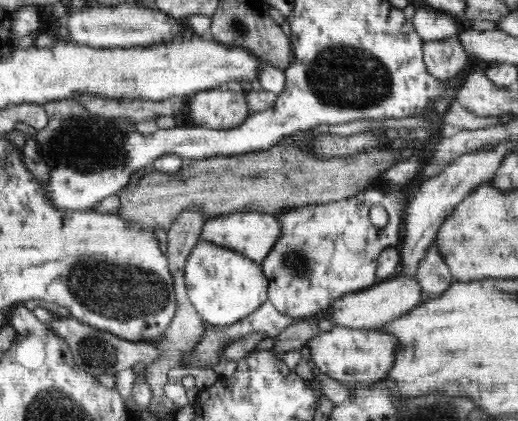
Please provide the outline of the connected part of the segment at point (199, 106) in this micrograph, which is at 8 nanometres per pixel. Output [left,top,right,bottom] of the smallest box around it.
[179,87,250,130]

